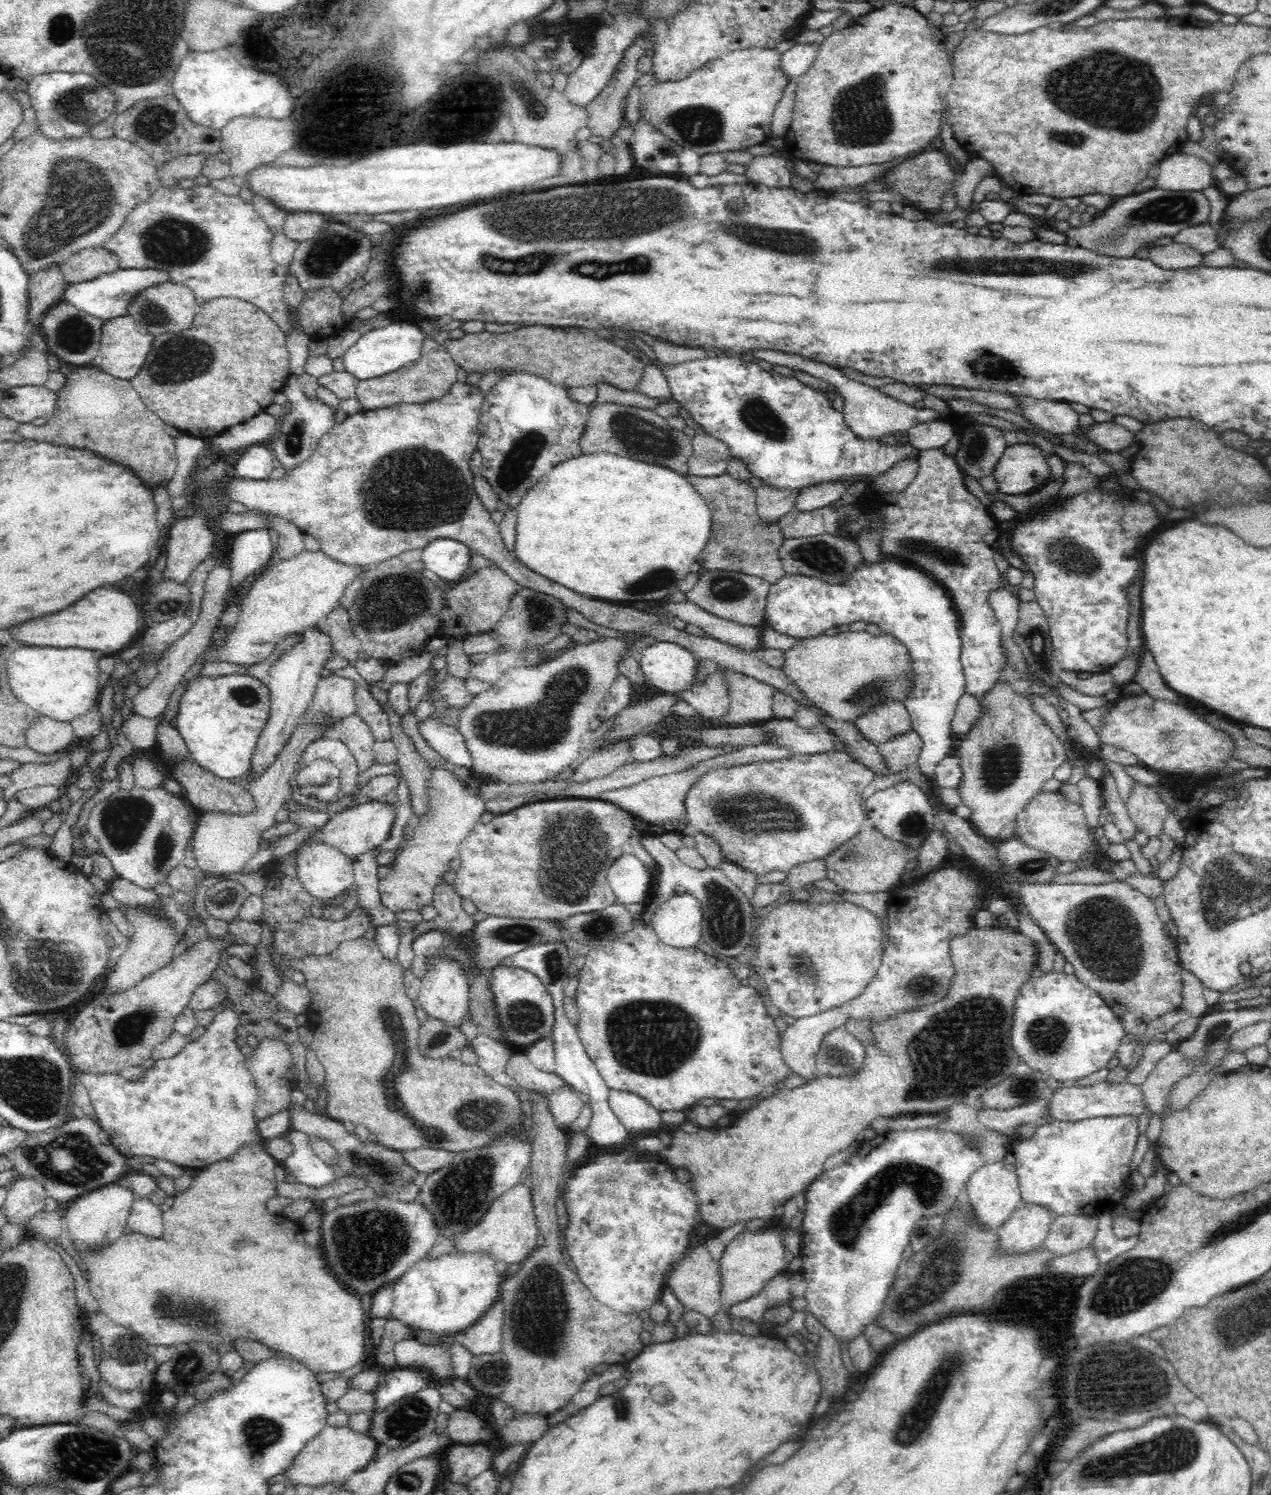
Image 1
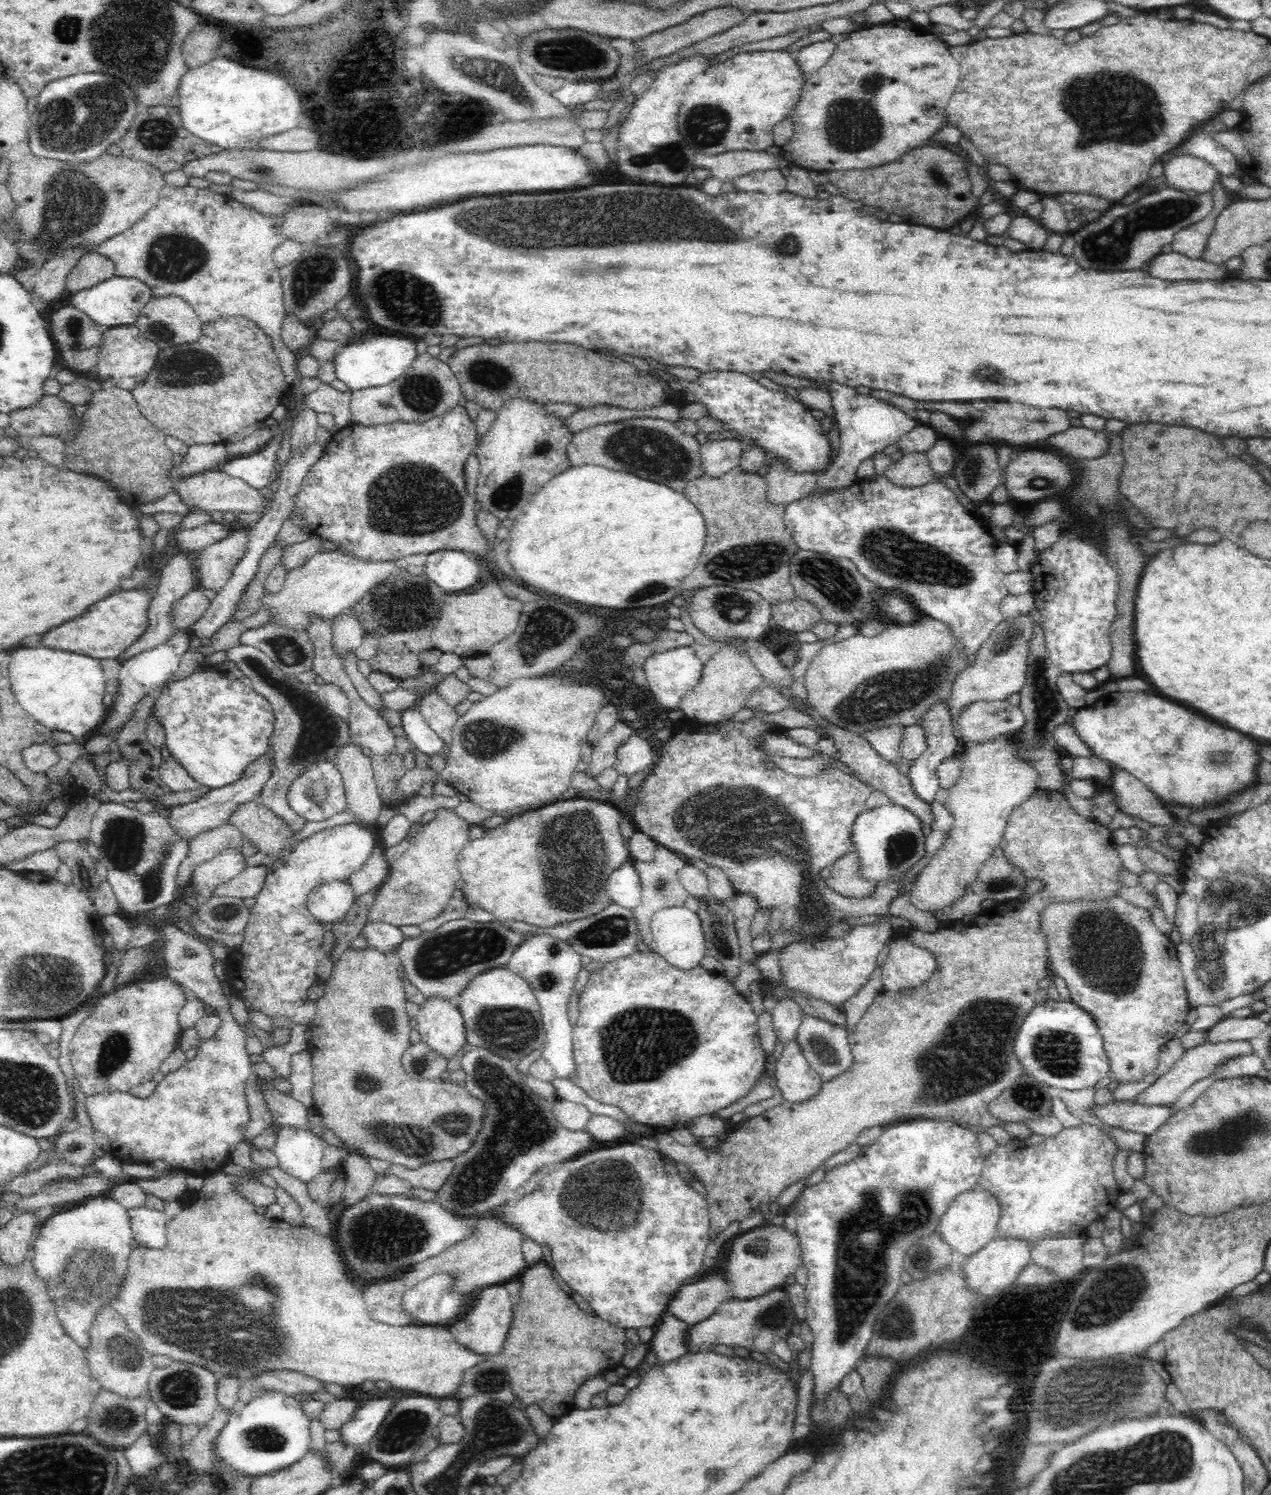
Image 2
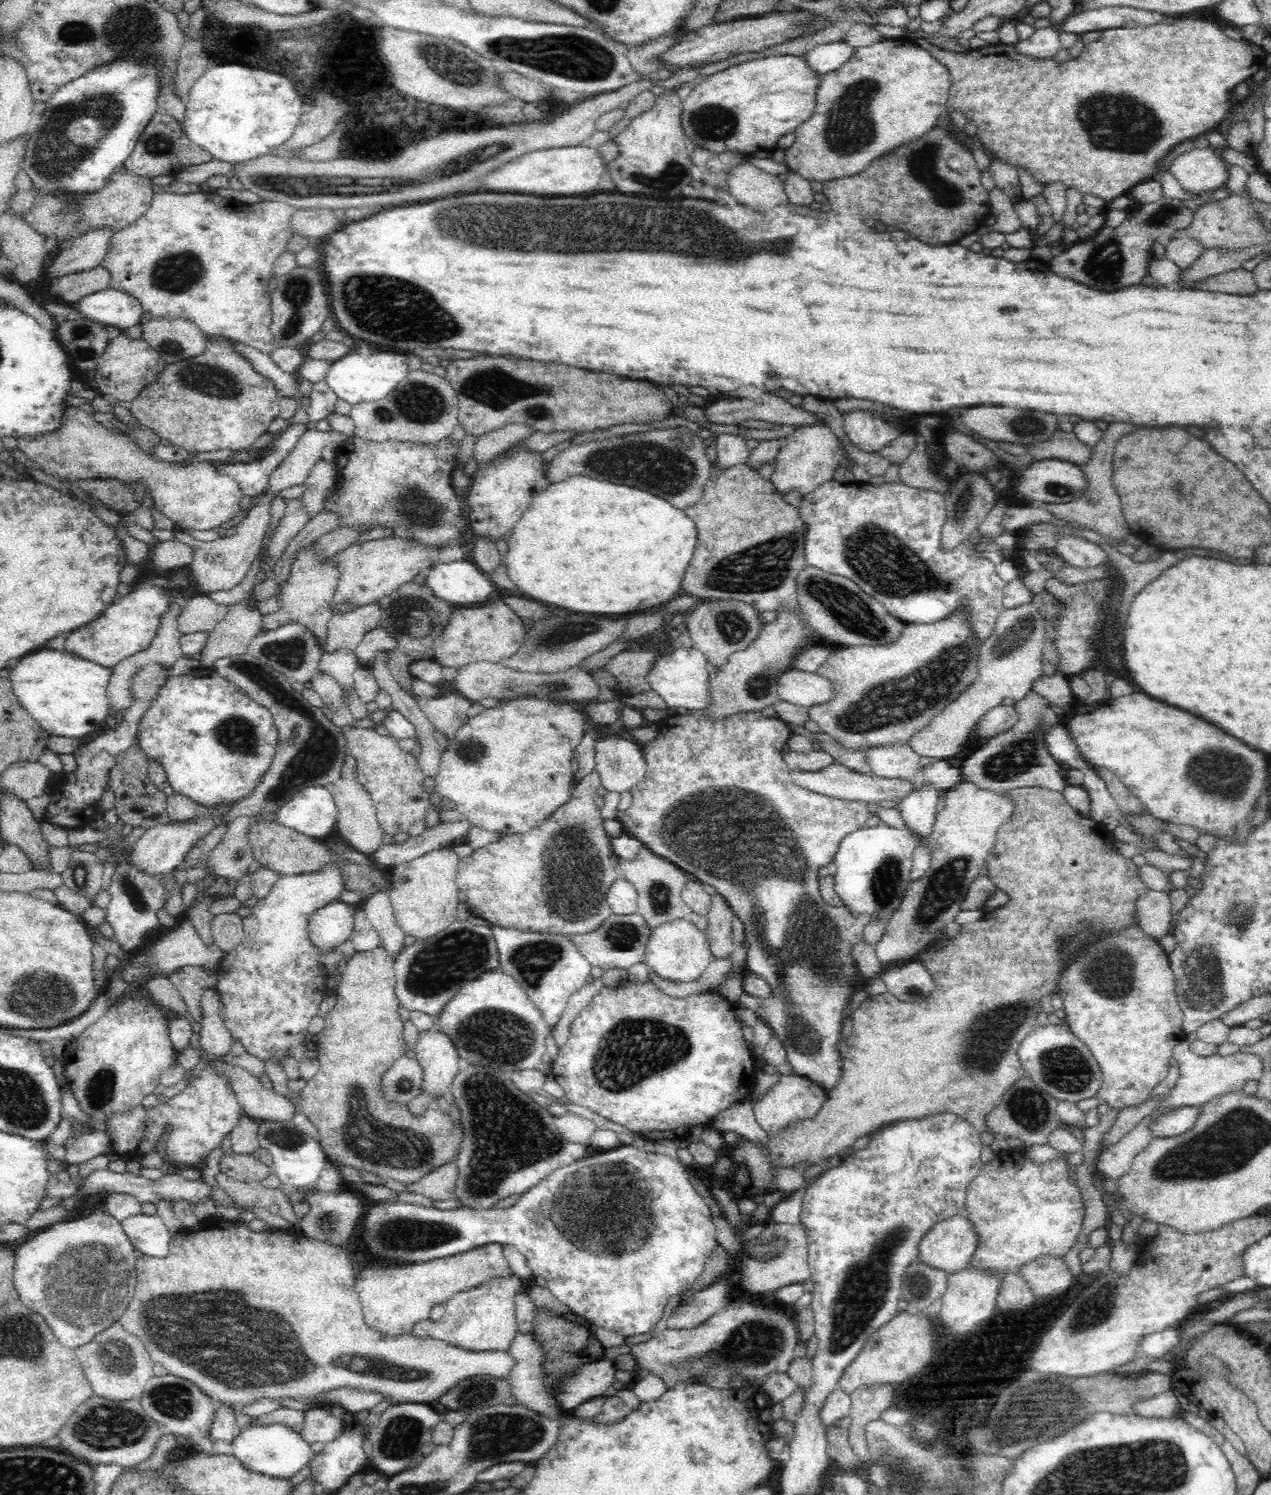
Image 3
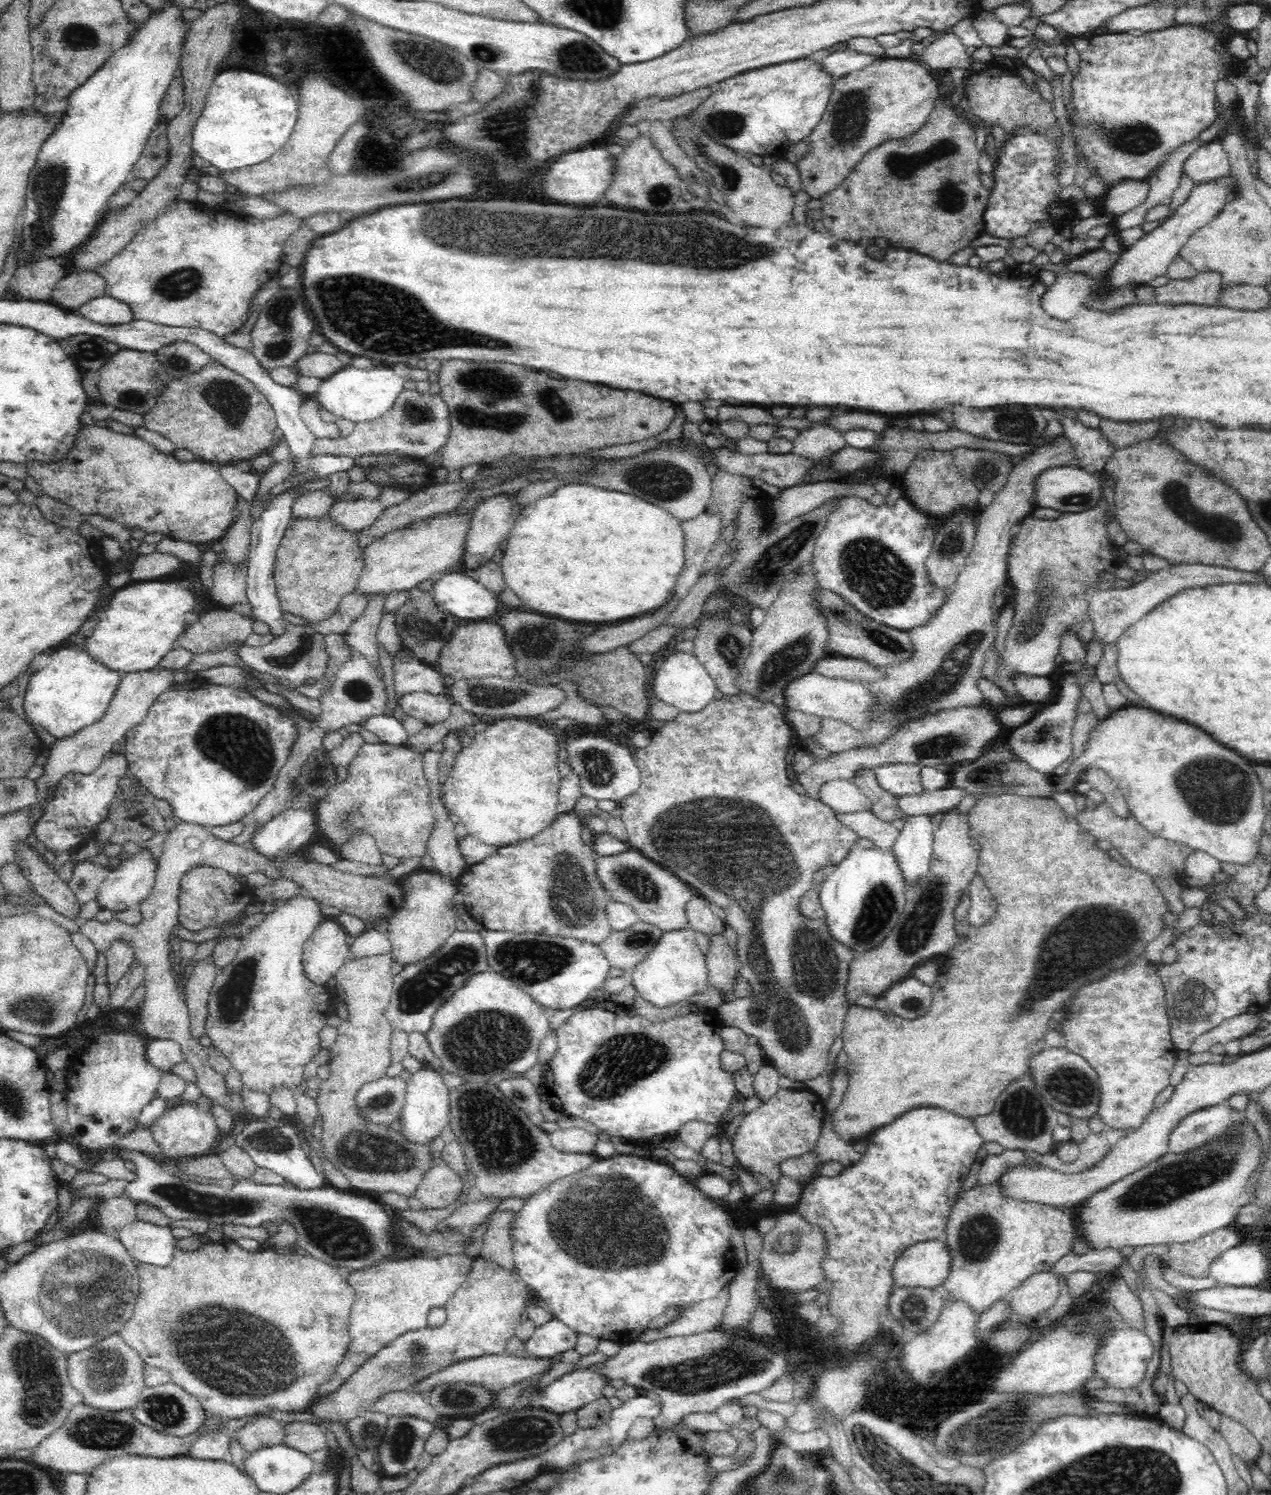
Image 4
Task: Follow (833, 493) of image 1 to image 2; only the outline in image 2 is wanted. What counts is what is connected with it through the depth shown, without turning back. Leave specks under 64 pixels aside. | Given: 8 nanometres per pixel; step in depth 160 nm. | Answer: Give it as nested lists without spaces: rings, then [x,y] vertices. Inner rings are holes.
[[[818,380],[816,384],[822,384],[830,392],[840,438],[838,456],[824,474],[817,475],[815,478],[815,489],[811,495],[820,498],[820,496],[828,496],[836,490],[842,490],[842,488],[858,483],[856,470],[864,459],[871,458],[886,446],[896,443],[900,436],[912,431],[920,422],[913,413],[902,411],[886,400],[860,394],[852,386],[844,386],[838,382],[822,382],[822,380]]]

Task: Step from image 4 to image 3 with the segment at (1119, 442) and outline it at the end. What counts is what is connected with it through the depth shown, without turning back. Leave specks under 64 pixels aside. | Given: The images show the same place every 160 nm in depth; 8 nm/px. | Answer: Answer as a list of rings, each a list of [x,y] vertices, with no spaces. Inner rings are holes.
[[[1128,422],[1110,423],[1109,428],[1103,432],[1101,439],[1093,446],[1090,460],[1085,465],[1080,466],[1083,477],[1087,482],[1082,494],[1067,503],[1045,503],[1043,507],[1064,521],[1082,523],[1102,537],[1122,539],[1124,536],[1128,536],[1131,530],[1122,512],[1123,506],[1121,505],[1120,495],[1118,495],[1118,489],[1114,487],[1114,481],[1112,481],[1112,454],[1117,442],[1124,435],[1130,434],[1136,429],[1136,426]]]

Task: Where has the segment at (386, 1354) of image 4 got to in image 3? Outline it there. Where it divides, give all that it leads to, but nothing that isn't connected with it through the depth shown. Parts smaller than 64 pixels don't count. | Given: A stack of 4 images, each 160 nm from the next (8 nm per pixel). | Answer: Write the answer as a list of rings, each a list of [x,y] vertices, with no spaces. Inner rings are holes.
[[[514,1274],[508,1278],[492,1278],[490,1282],[456,1293],[445,1302],[446,1310],[440,1320],[432,1321],[428,1318],[417,1322],[412,1328],[412,1333],[420,1337],[428,1335],[444,1339],[450,1345],[466,1350],[506,1352],[519,1333],[514,1295],[520,1291],[522,1291],[522,1281]]]

